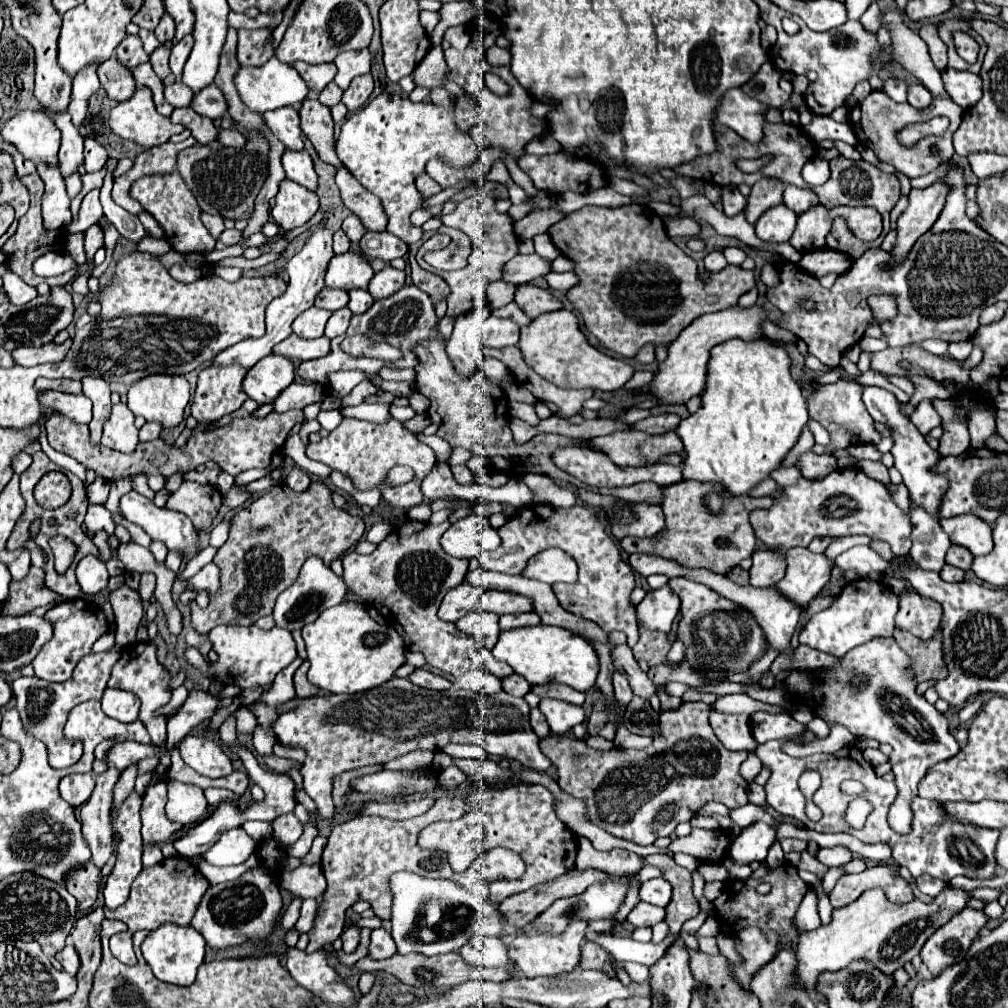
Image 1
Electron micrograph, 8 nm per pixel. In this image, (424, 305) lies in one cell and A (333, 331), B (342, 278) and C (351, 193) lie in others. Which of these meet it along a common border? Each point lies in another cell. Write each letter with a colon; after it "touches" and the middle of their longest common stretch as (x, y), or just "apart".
A: touches (348, 325)
B: apart
C: apart

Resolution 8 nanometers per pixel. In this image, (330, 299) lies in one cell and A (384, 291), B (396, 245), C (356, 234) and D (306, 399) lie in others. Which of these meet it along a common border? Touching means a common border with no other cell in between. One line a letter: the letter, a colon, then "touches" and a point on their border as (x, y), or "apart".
A: apart
B: apart
C: apart
D: apart

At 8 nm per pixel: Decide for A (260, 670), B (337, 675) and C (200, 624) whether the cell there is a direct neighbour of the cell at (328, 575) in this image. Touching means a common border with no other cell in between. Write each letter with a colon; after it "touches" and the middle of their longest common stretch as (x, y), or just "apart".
A: touches (284, 627)
B: touches (320, 614)
C: touches (297, 576)

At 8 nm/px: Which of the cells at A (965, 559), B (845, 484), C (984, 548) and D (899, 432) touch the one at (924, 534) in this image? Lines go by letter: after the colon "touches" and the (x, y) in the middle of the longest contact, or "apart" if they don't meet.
A: touches (945, 554)
B: touches (910, 533)
C: touches (944, 531)
D: touches (923, 508)

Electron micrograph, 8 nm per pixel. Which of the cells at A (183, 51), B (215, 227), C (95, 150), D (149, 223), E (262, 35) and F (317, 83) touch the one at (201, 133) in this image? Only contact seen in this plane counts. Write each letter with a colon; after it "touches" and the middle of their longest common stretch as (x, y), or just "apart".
A: apart
B: apart
C: apart
D: apart
E: apart
F: apart

